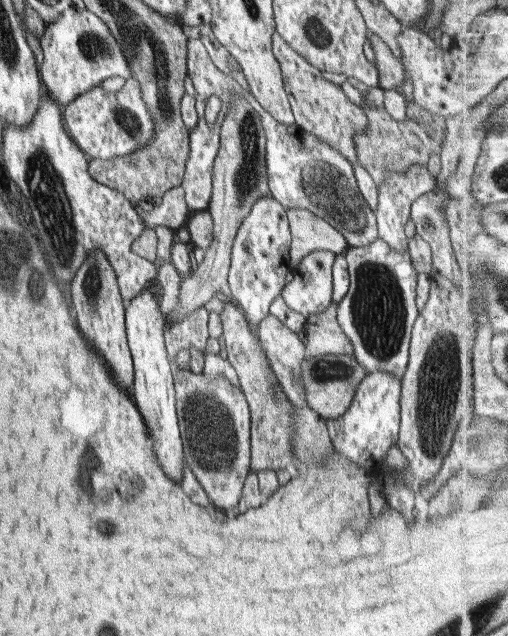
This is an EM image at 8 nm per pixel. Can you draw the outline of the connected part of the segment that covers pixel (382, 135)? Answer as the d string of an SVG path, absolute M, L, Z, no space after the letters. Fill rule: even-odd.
M362 106L364 115L368 117L368 128L362 134L354 136L357 162L372 176L374 183L380 187L386 177L392 173L406 173L413 164L426 162L422 154L420 140L408 130L408 122L398 122L390 117L388 111L378 106Z

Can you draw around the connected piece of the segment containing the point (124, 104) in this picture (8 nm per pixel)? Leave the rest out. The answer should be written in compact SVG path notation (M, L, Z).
M132 77L118 92L108 92L104 84L95 86L75 96L62 110L66 132L88 158L110 160L126 156L144 147L156 130L154 118L148 114L140 83Z

